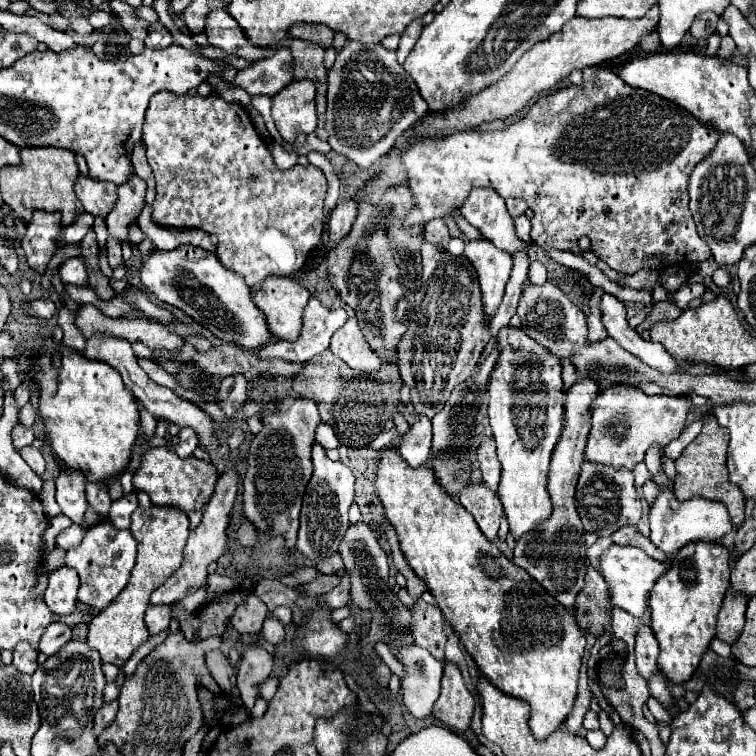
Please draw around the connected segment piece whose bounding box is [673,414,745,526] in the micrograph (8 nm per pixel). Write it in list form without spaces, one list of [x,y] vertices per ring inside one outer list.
[[[711,414],[703,420],[701,434],[683,450],[683,454],[675,460],[677,476],[673,484],[673,492],[677,500],[691,500],[693,496],[701,496],[705,500],[717,500],[723,502],[729,510],[731,524],[739,526],[743,520],[745,510],[745,498],[741,496],[741,490],[729,482],[729,472],[725,468],[725,456],[727,456],[727,444],[729,444],[729,432],[717,424],[717,418]]]

